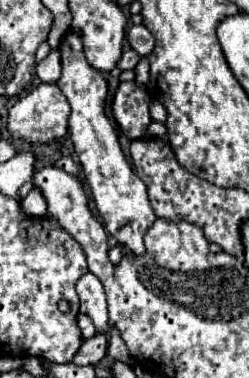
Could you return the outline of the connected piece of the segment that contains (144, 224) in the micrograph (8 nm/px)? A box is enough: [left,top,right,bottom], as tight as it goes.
[57,30,157,254]

